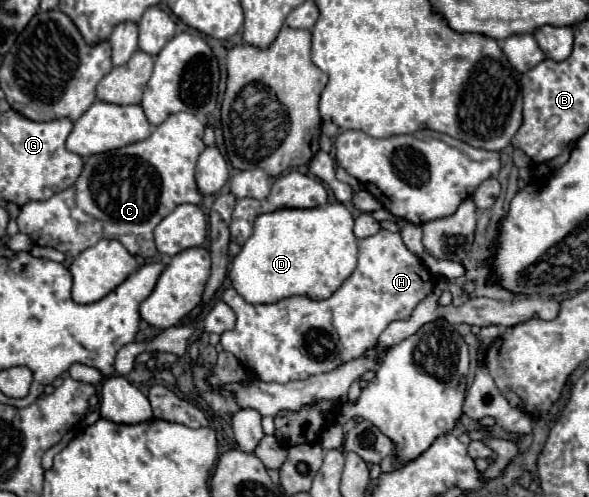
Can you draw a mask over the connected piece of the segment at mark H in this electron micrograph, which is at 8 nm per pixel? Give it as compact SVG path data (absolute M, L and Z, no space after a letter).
M381 229L377 235L371 235L367 239L359 241L359 263L351 277L343 281L343 285L329 297L329 299L311 299L307 295L295 295L281 299L277 303L263 303L253 305L247 303L233 287L225 289L221 293L221 299L235 311L237 323L231 331L225 331L221 335L221 345L225 351L233 353L239 363L255 373L261 381L277 381L277 383L289 383L297 379L307 379L311 375L327 373L341 363L347 363L359 355L363 355L369 347L375 345L377 337L385 331L385 327L391 321L405 319L411 315L415 305L431 293L435 285L435 277L423 267L421 259L413 255L405 243L401 241L399 233L391 233L387 229Z

